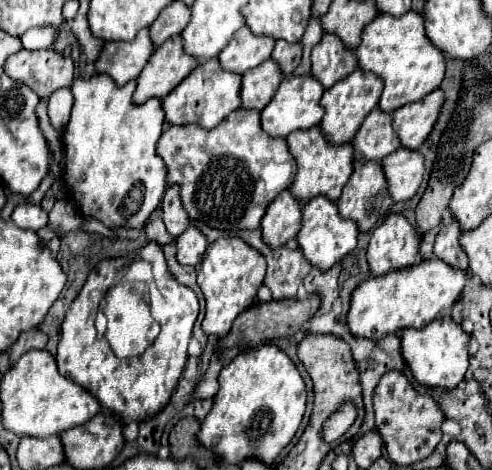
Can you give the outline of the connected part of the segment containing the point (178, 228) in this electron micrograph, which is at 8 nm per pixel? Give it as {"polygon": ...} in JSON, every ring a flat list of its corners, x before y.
{"polygon":[[167,187,165,195,163,195,163,203,161,203,161,211,163,211,163,223,169,231,171,237,179,237,187,227,189,227,189,217,181,205,177,187]]}

